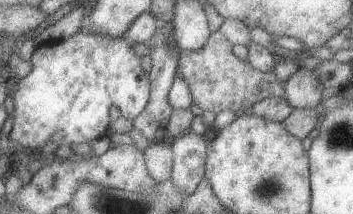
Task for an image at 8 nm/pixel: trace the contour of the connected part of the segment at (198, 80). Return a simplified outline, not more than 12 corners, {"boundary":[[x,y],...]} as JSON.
{"boundary":[[215,31],[178,70],[203,111],[251,112],[288,80],[231,51]]}

